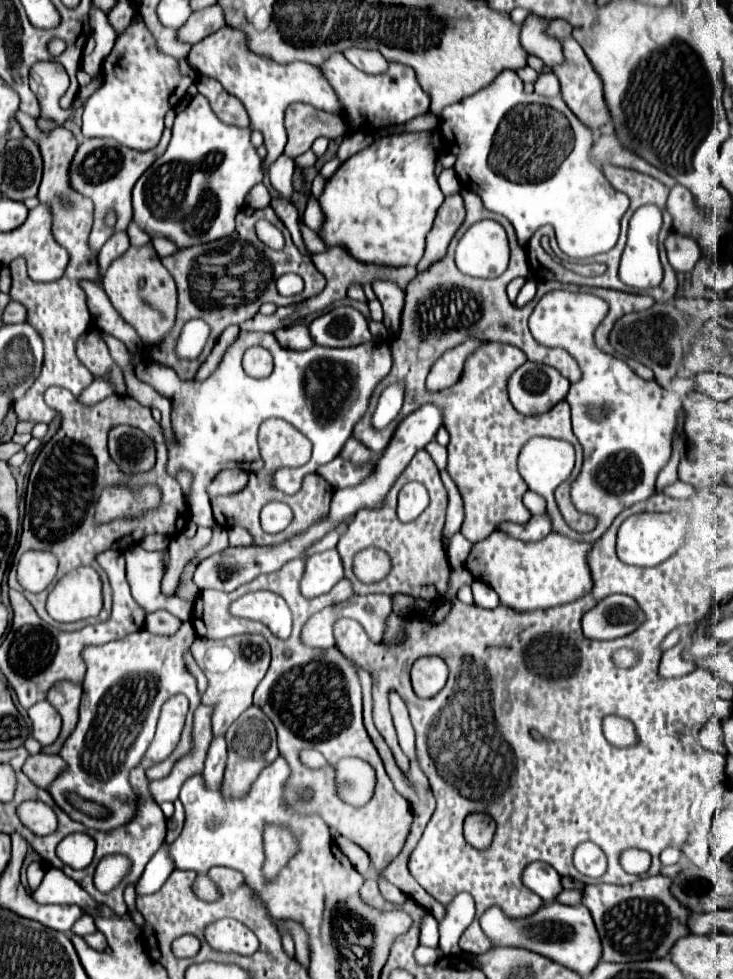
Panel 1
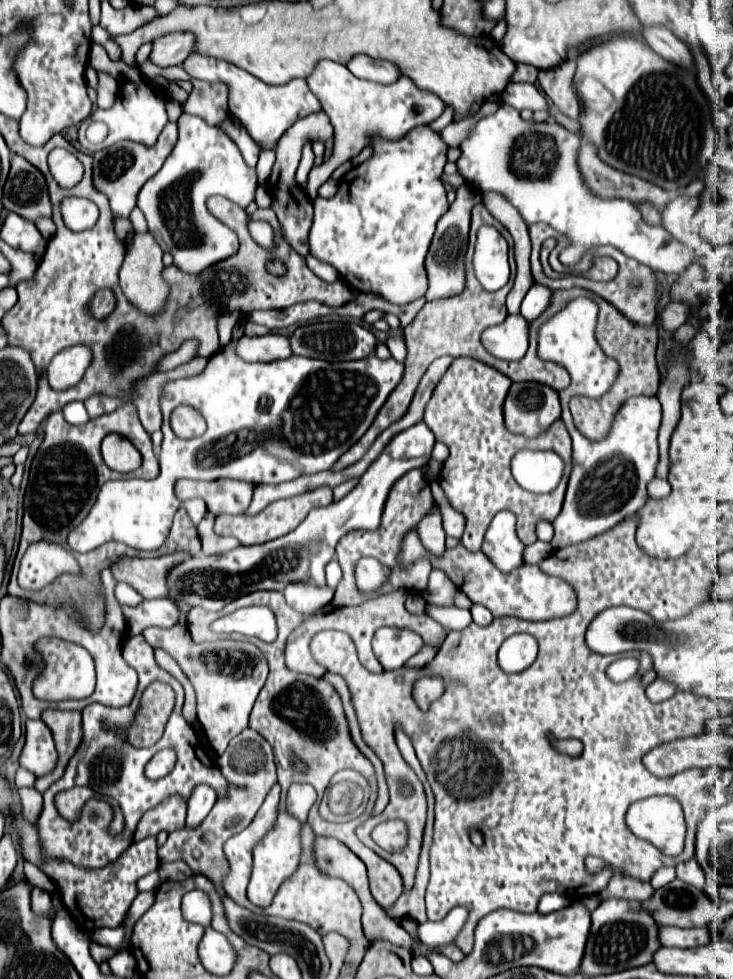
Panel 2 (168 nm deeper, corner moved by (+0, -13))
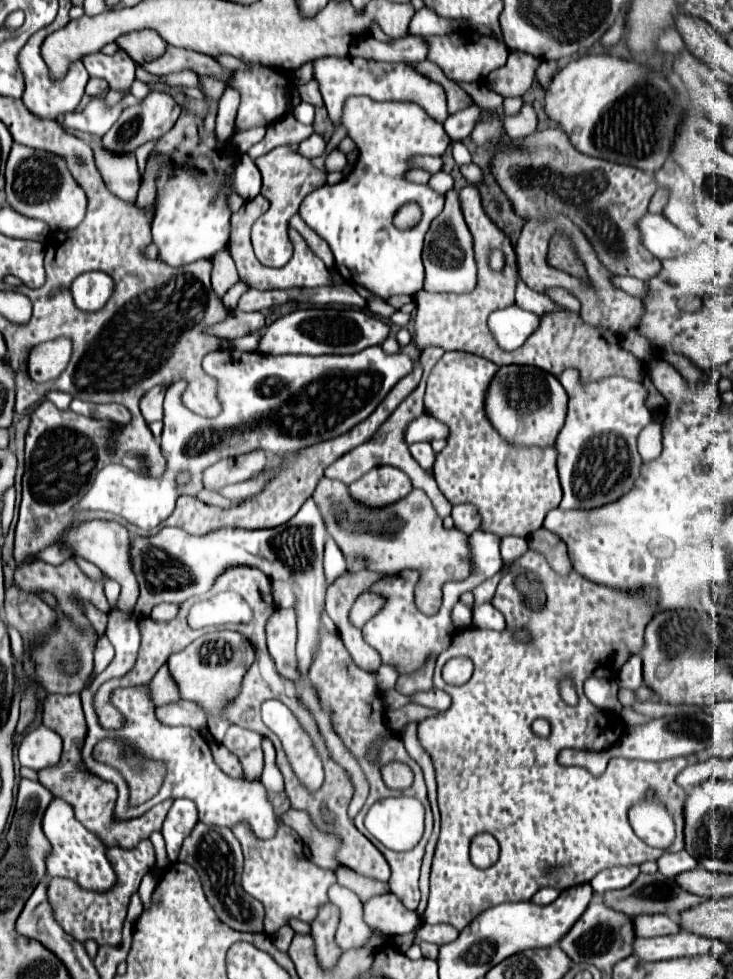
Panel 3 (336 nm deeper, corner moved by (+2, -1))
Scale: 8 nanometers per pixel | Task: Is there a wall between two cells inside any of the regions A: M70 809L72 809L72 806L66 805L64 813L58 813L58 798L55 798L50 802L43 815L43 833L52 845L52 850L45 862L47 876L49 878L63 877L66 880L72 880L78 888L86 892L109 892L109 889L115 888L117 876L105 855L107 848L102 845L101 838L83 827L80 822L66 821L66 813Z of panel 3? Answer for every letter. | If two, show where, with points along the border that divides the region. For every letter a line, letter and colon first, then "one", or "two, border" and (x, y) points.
A: one

